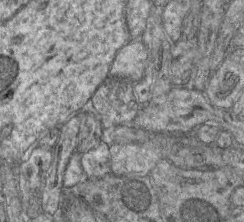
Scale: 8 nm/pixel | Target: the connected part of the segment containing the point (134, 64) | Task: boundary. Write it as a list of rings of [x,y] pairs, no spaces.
[[[141,38],[131,39],[117,52],[109,76],[136,83],[144,76],[149,50]]]

